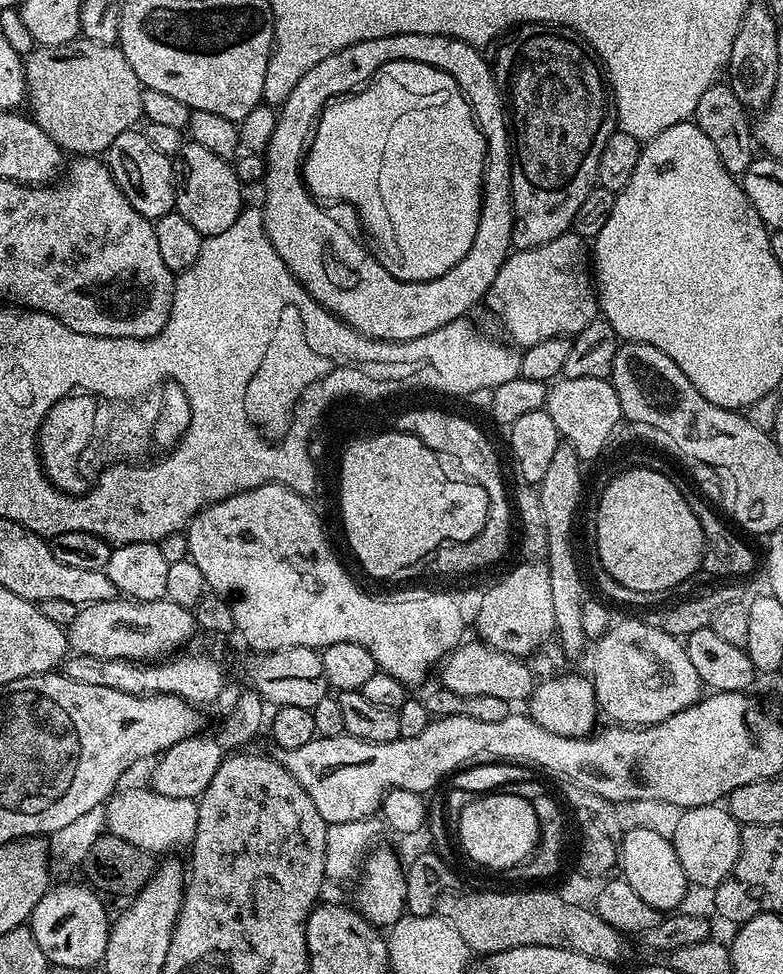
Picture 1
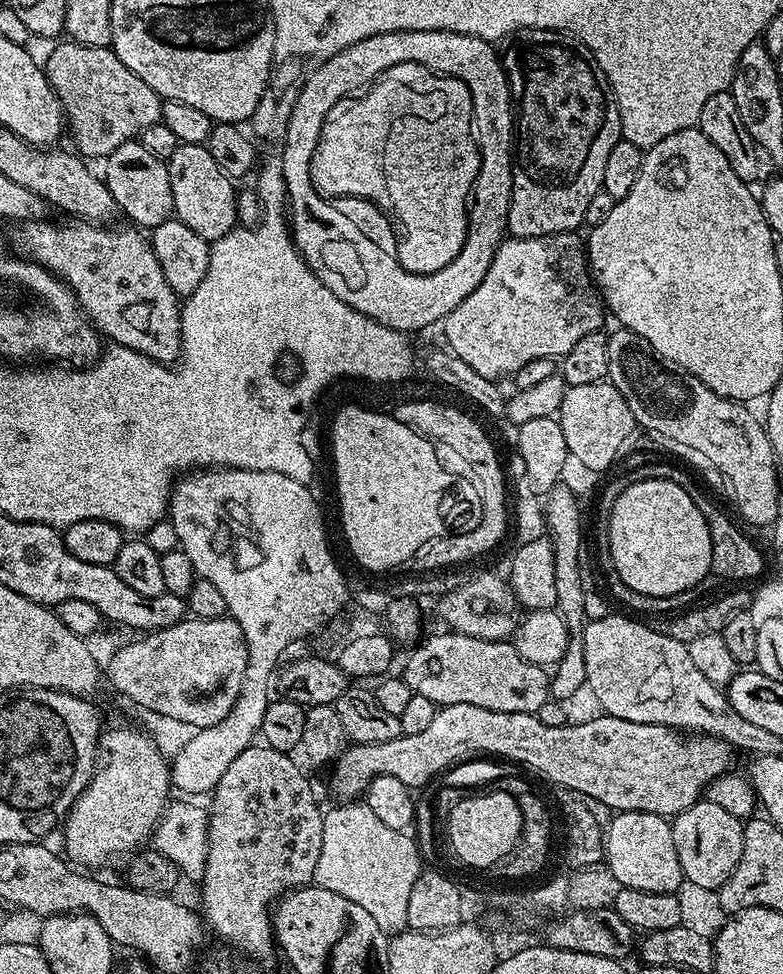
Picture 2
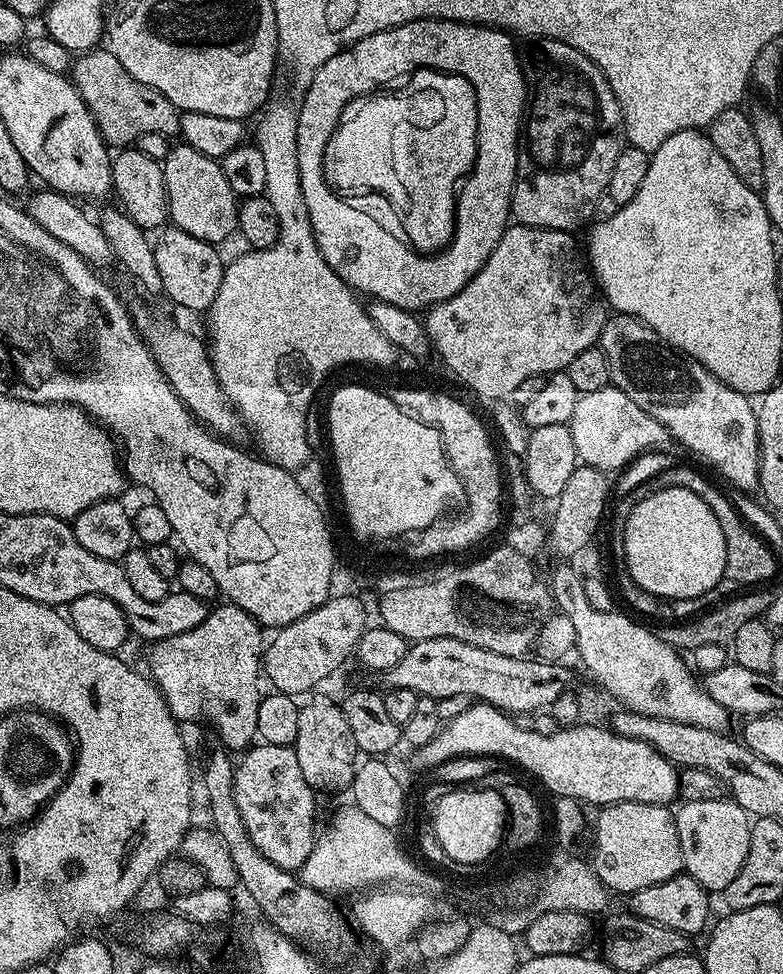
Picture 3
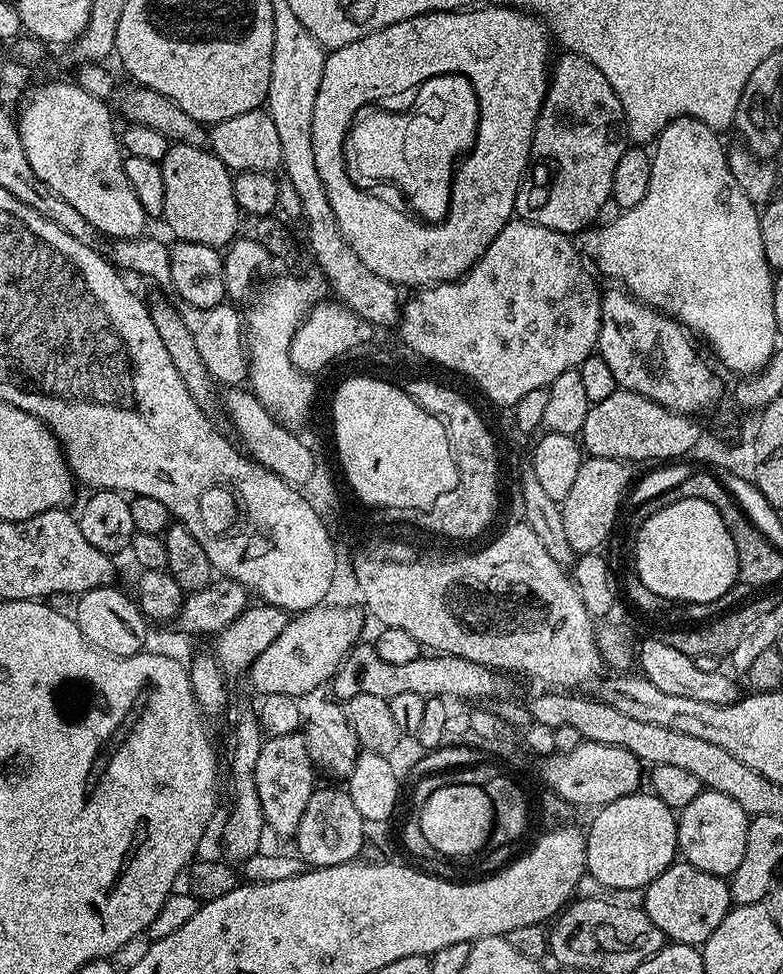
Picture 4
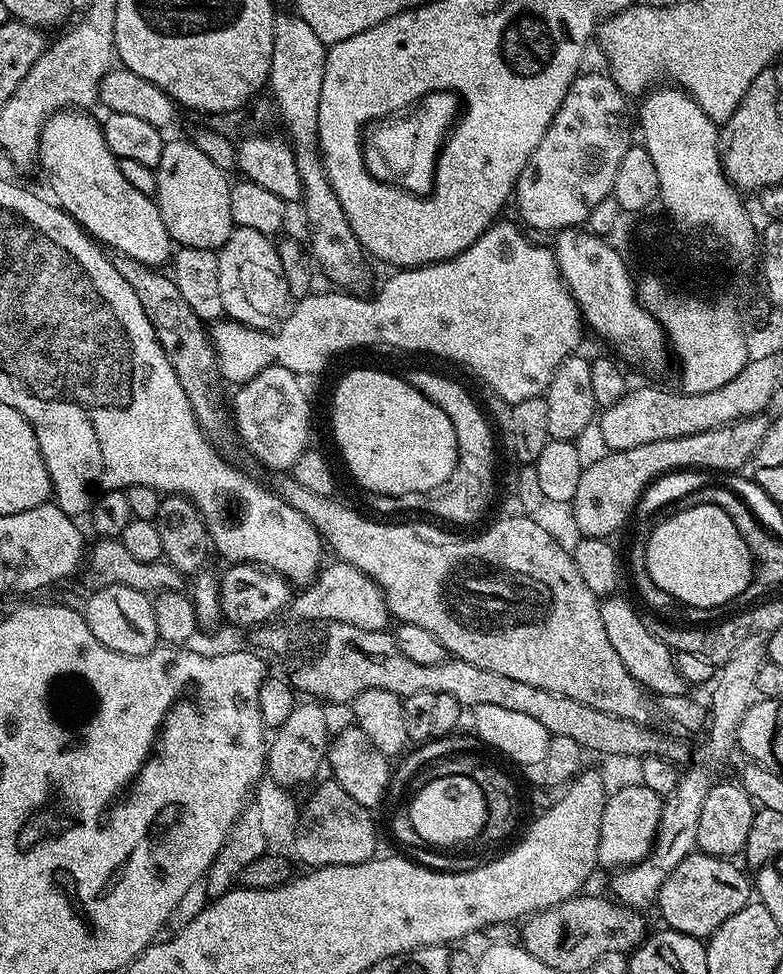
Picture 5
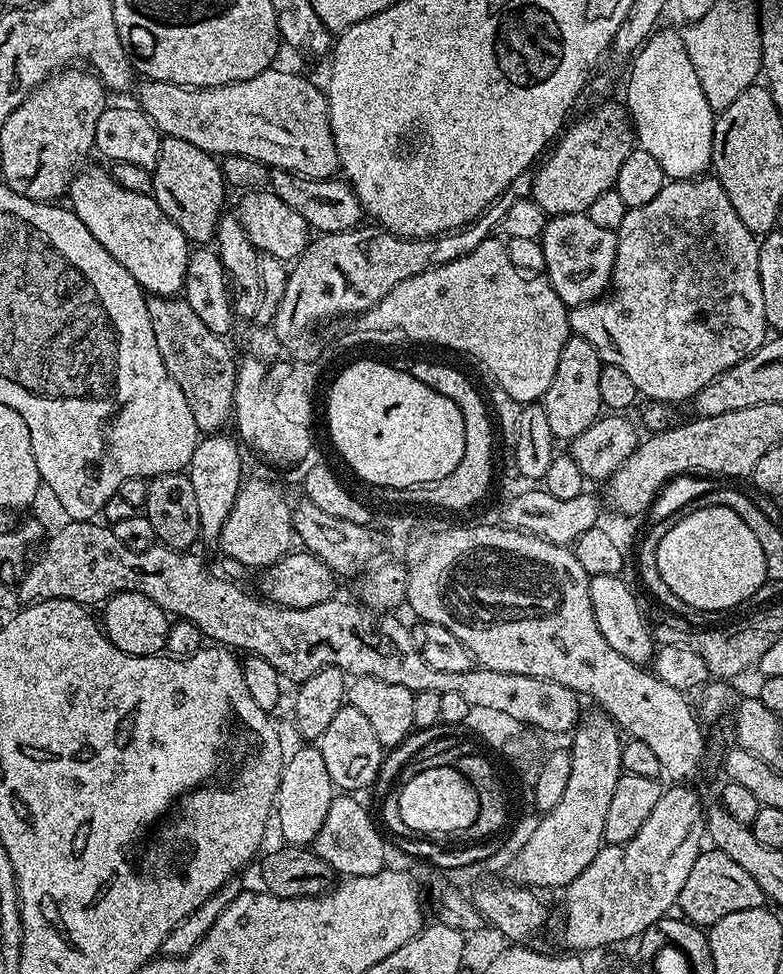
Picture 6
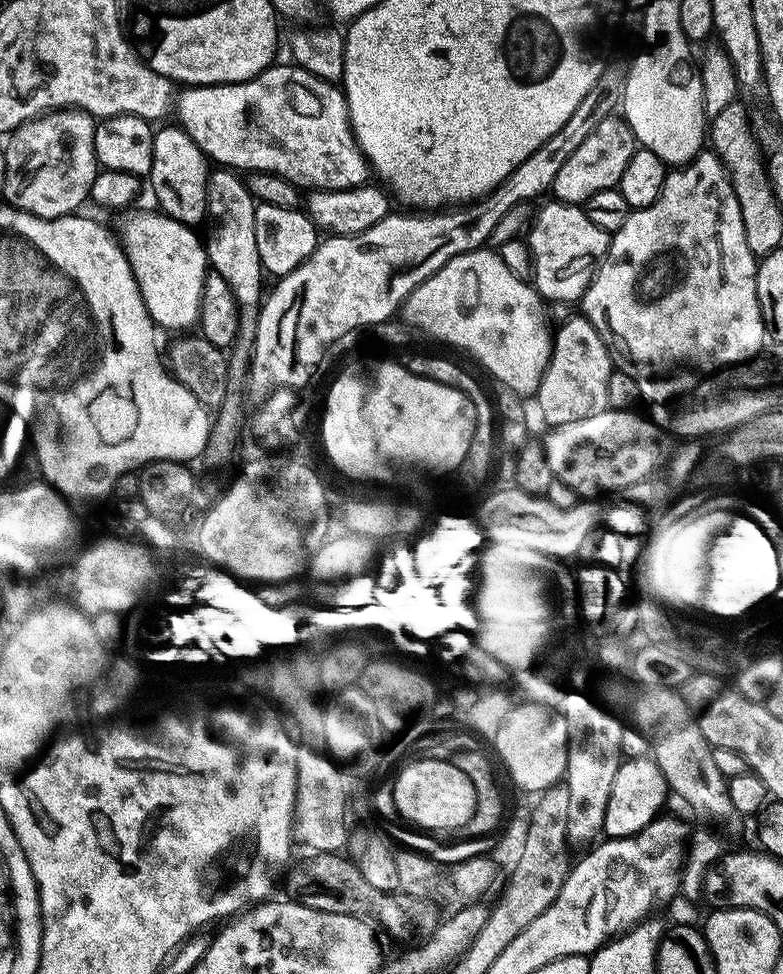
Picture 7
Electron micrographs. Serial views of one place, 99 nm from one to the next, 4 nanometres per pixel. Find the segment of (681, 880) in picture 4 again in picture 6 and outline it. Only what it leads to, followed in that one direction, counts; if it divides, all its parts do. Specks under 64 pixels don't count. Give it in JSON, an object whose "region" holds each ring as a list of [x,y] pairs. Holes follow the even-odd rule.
{"region":[[[704,850],[686,877],[686,886],[682,886],[678,908],[679,911],[684,911],[681,912],[683,919],[689,924],[707,930],[722,918],[726,918],[726,914],[762,908],[765,904],[766,897],[758,882],[754,882],[754,878],[750,878],[750,873],[742,870],[742,866],[734,862],[734,858],[715,850]]]}

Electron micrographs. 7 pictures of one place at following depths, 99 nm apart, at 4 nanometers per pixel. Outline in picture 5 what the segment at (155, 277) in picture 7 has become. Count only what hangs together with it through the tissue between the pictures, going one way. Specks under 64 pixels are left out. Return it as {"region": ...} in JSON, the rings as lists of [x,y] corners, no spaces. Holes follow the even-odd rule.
{"region":[[[84,110],[56,112],[43,125],[38,164],[44,167],[52,183],[51,195],[105,249],[130,254],[130,258],[148,265],[167,265],[174,252],[174,242],[166,230],[166,222],[162,222],[155,199],[126,182],[120,161],[110,146],[106,146],[101,121],[88,115],[92,114]]]}

